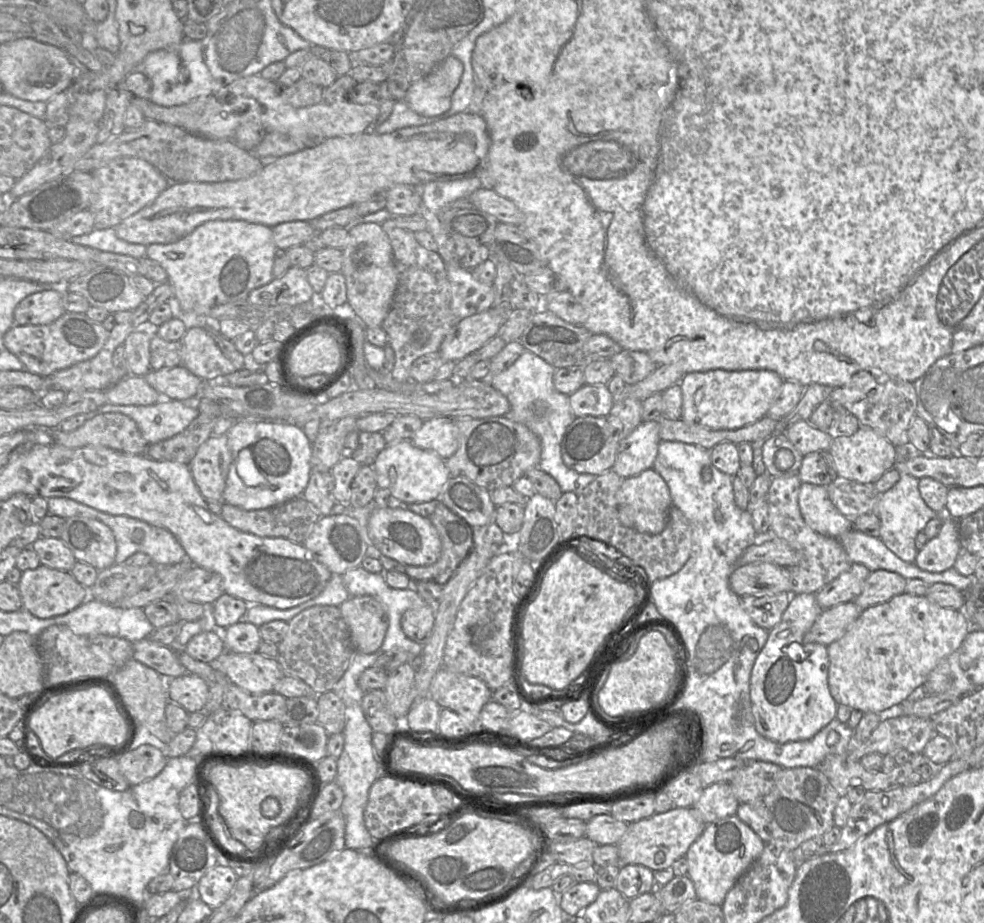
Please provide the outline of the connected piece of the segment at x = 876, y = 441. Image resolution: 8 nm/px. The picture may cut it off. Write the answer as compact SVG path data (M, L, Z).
M860 427L851 435L836 434L830 452L837 475L859 483L875 483L886 471L894 468L897 461L897 447L871 428Z

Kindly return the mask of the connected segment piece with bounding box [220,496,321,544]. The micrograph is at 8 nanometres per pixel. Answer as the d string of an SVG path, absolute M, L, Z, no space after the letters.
M300 496L274 507L256 510L243 510L224 503L220 517L229 525L244 533L259 537L283 537L295 543L303 544L303 541L321 515L311 503L305 500L303 496Z

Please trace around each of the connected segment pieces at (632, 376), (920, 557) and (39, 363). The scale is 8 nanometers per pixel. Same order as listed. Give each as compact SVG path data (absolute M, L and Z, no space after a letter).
M622 350L610 358L615 374L619 375L626 384L635 384L649 374L658 366L646 352Z
M944 520L938 535L918 551L915 564L920 569L940 573L954 567L960 549L958 521Z
M65 312L47 325L14 324L4 335L3 344L25 366L26 371L47 377L54 372L93 358L106 343L110 332L102 323L90 319L85 313Z

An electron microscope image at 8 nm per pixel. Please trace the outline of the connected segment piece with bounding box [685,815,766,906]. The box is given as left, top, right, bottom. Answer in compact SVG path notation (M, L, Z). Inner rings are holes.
M736 815L707 824L685 855L687 875L693 881L697 898L721 906L728 891L761 855L765 845L751 827Z

